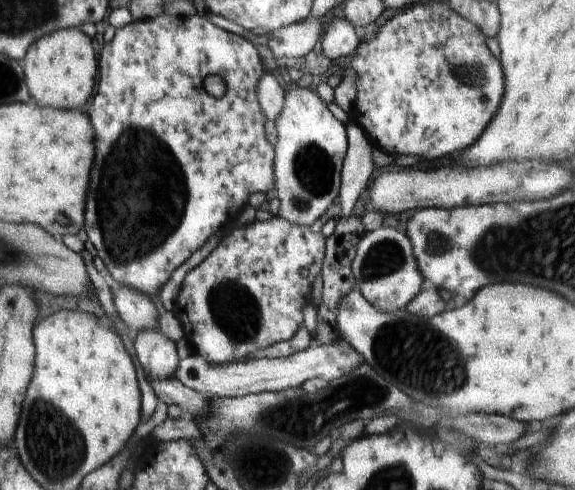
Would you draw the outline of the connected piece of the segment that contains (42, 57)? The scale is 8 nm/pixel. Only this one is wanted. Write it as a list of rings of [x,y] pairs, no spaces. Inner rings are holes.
[[[80,28],[61,29],[37,39],[23,59],[30,97],[41,107],[79,109],[91,97],[97,77],[97,61],[91,39]]]

